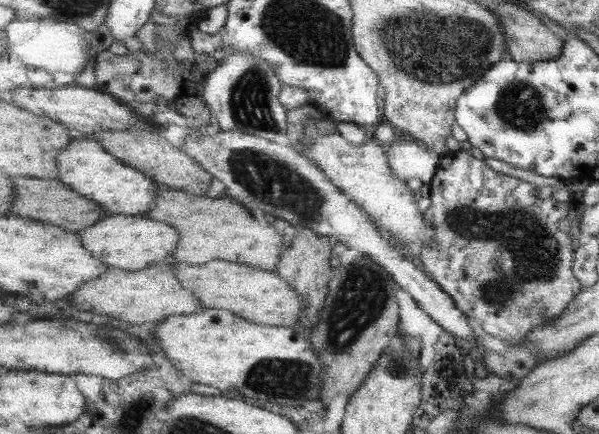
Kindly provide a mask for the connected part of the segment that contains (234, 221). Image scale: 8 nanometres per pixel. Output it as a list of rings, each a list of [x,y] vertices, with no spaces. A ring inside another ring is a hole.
[[[162,185],[156,193],[156,207],[143,215],[170,224],[178,230],[180,239],[177,242],[176,250],[171,254],[173,262],[203,265],[209,260],[223,260],[239,265],[248,265],[249,267],[259,267],[265,271],[275,271],[275,268],[279,268],[284,251],[281,248],[283,236],[273,228],[269,219],[265,225],[259,223],[245,206],[225,194],[215,198],[195,196],[184,191],[174,191],[167,185]]]

